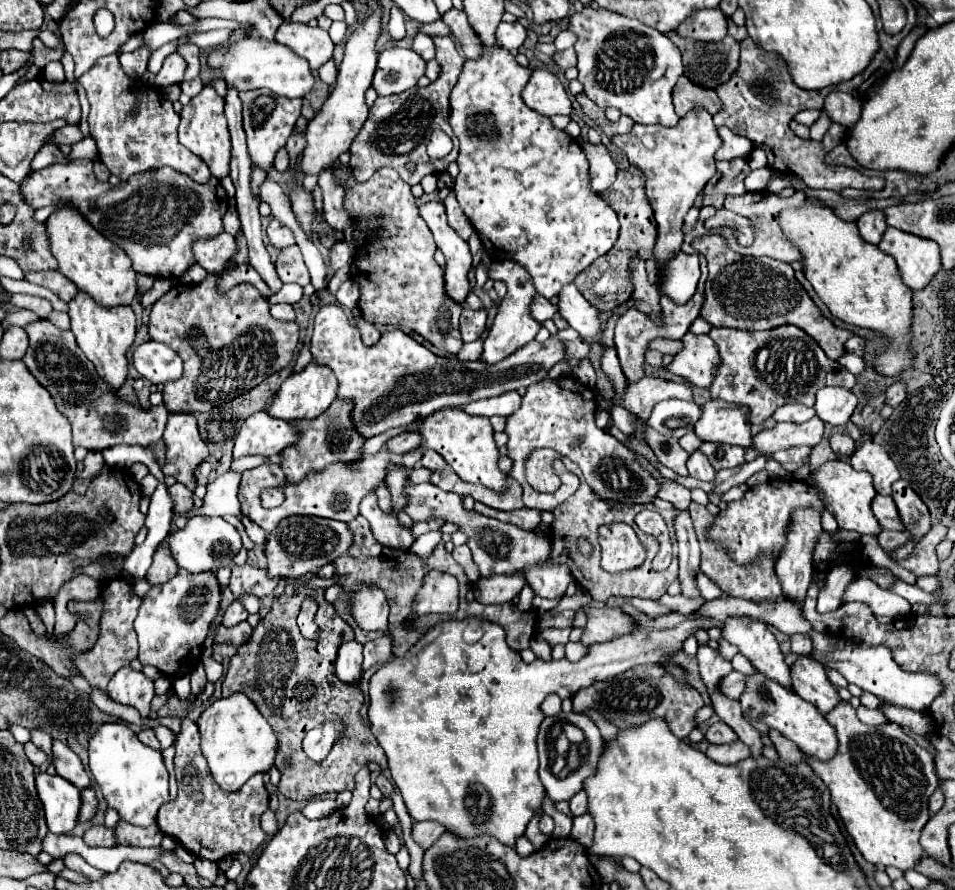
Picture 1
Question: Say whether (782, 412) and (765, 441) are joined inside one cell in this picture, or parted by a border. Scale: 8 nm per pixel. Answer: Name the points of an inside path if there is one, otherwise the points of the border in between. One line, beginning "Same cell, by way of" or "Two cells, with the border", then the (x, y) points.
Two cells, with the border (777, 422), (801, 424), (810, 421), (814, 416), (816, 416)

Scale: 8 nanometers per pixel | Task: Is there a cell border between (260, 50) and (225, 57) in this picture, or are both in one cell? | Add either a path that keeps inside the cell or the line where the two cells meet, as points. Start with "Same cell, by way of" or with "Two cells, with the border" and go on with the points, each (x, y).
Same cell, by way of (243, 63)

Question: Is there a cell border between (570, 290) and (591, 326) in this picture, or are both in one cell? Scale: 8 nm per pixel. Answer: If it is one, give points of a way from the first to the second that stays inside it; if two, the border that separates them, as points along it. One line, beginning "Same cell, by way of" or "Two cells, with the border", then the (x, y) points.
Same cell, by way of (580, 308)

